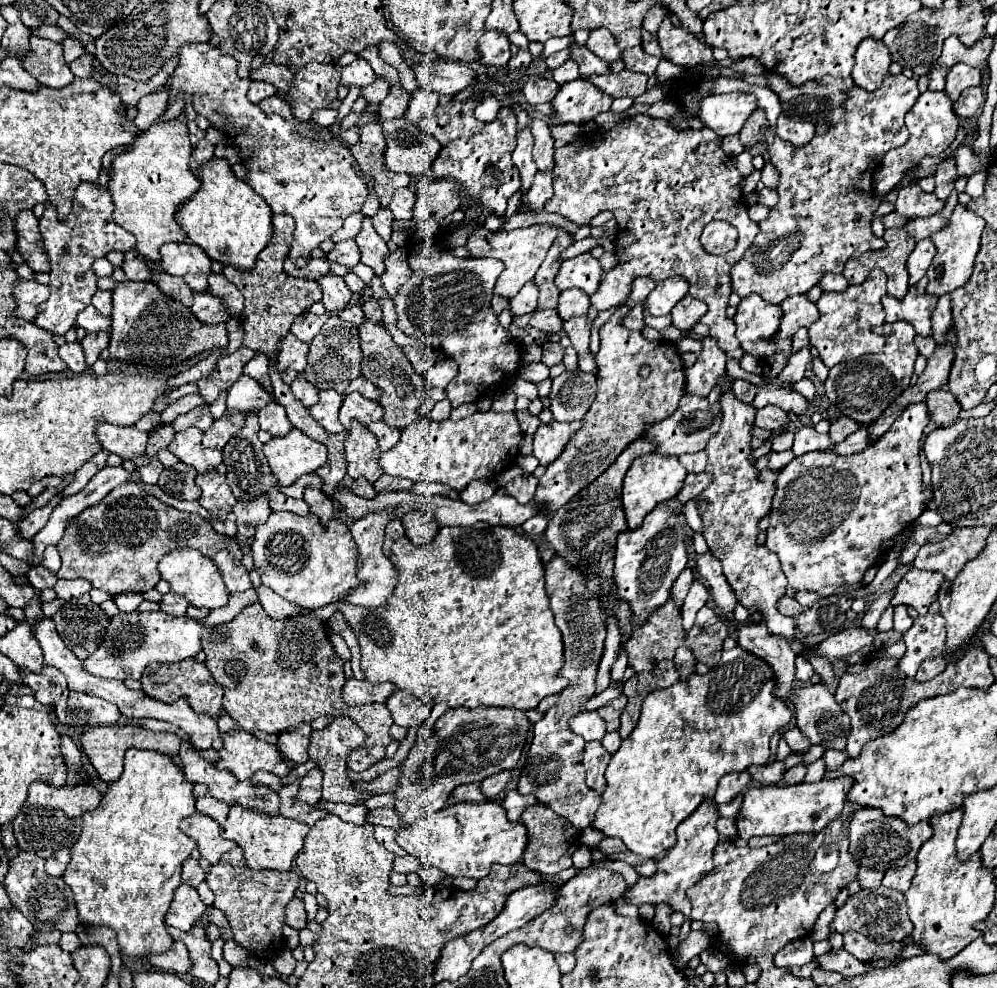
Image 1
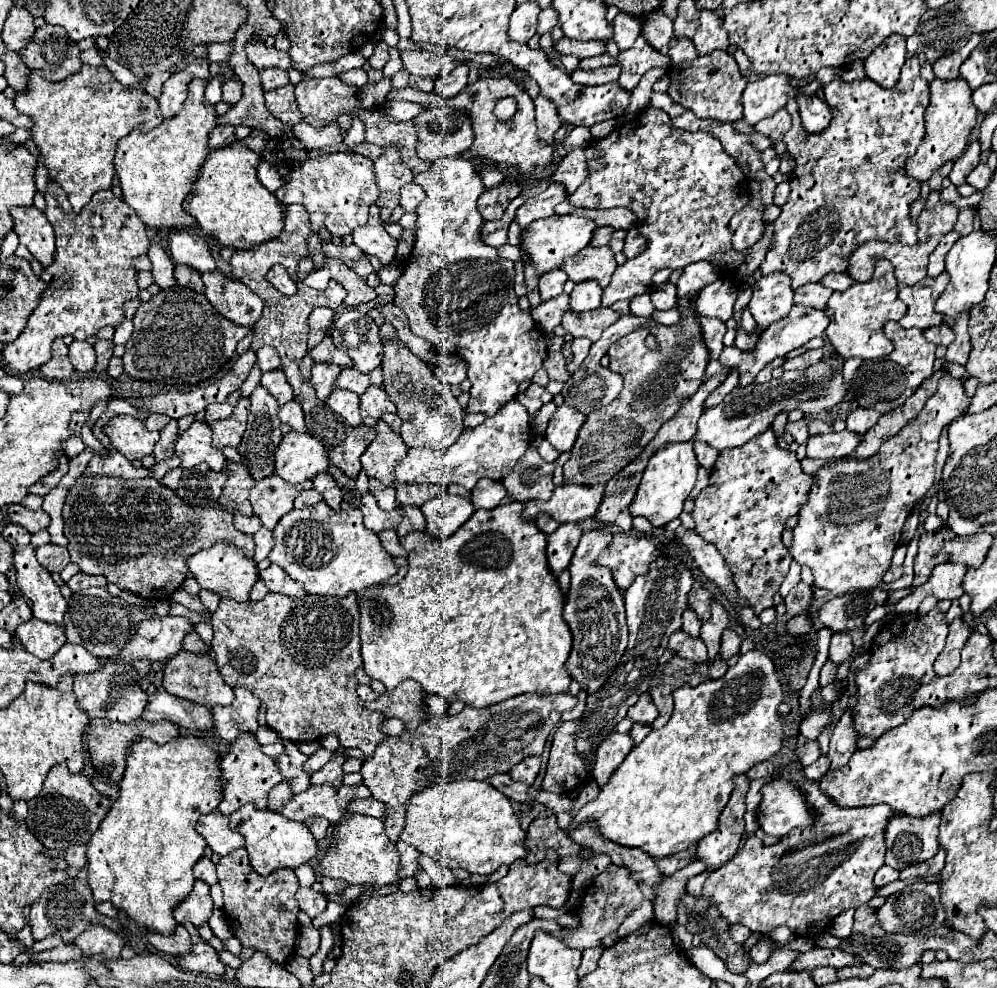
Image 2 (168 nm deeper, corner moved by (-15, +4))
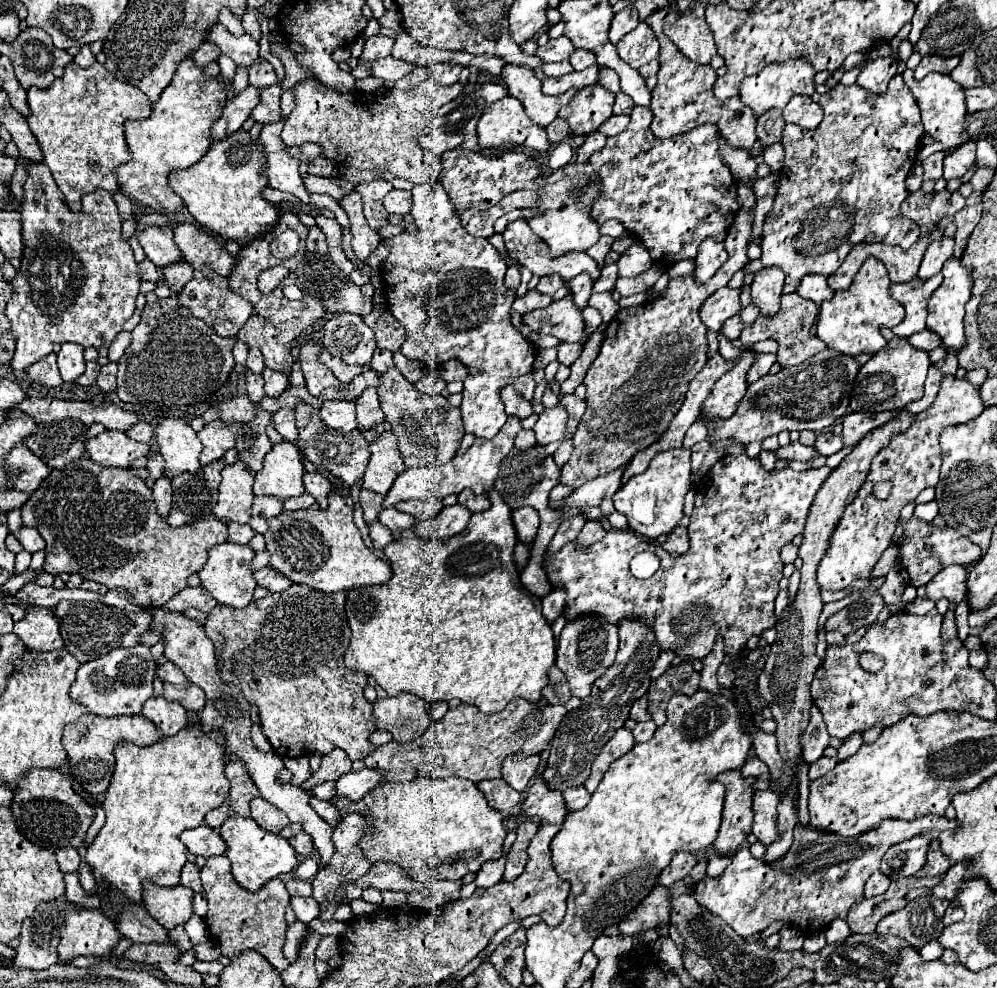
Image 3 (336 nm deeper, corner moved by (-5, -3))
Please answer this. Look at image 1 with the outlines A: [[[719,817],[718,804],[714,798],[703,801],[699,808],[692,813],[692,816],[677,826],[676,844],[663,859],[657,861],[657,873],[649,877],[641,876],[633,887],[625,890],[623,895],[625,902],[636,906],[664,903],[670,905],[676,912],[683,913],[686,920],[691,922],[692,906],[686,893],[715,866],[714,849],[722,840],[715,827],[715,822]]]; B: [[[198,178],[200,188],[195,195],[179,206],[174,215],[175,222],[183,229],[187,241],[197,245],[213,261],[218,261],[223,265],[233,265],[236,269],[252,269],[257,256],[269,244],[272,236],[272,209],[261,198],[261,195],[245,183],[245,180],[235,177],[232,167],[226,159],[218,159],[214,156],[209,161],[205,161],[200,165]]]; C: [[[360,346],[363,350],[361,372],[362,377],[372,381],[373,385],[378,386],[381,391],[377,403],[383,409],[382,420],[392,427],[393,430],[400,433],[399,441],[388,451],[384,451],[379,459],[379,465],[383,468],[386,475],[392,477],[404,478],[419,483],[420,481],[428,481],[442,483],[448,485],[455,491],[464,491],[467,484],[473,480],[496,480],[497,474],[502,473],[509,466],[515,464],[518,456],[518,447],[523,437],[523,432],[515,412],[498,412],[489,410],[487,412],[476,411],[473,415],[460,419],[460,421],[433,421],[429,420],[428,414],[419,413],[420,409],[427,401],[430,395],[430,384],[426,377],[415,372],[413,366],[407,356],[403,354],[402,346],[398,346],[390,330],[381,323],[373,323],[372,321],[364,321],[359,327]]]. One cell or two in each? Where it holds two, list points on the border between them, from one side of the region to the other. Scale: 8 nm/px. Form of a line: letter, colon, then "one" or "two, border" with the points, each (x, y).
A: one
B: one
C: two, border (428, 420), (421, 419), (411, 423), (400, 434)

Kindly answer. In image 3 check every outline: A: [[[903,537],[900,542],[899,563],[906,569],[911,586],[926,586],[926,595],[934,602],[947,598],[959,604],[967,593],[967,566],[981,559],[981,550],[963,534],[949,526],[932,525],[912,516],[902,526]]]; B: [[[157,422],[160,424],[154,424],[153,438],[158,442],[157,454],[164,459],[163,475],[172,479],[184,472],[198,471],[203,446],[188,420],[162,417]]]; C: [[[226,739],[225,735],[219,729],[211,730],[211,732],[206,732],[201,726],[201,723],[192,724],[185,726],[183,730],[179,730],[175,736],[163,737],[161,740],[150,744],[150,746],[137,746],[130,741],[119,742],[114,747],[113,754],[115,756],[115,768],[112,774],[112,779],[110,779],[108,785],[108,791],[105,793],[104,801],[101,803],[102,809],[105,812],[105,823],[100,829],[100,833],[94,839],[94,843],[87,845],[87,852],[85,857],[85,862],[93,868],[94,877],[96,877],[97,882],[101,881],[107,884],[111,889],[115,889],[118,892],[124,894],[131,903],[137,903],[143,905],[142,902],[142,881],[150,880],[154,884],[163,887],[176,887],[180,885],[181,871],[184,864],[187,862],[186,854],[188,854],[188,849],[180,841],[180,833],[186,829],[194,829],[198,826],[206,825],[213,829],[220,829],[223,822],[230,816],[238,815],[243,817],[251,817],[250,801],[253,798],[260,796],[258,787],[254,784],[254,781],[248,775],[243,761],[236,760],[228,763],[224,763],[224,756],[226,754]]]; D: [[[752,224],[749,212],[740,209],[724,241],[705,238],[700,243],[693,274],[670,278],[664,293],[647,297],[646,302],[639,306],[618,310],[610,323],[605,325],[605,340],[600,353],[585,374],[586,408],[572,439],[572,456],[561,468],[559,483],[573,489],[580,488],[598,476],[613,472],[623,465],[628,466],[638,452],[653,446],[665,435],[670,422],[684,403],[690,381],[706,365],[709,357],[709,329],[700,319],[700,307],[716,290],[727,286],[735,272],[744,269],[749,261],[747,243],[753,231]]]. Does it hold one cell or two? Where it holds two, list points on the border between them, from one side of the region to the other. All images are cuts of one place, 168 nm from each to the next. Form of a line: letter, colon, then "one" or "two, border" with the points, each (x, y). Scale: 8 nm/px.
A: two, border (965, 567), (958, 564), (946, 565), (925, 585)
B: one
C: two, border (225, 764), (227, 797), (204, 817), (205, 824)
D: two, border (723, 241), (727, 260), (704, 281), (698, 281), (692, 274)

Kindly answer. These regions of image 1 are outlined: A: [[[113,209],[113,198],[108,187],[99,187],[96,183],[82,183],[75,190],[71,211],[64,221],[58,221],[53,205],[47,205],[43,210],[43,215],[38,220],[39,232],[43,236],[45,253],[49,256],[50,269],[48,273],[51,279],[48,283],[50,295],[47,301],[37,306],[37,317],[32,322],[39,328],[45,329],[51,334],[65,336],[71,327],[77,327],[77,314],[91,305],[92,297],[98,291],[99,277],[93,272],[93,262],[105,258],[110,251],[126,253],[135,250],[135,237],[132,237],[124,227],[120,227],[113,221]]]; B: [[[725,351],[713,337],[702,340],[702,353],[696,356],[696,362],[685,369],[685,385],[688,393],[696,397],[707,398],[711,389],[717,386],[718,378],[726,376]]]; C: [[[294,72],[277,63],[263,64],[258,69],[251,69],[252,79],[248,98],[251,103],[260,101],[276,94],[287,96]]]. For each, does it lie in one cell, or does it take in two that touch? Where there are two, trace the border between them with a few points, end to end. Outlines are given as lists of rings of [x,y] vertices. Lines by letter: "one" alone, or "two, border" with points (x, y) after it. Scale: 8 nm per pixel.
A: one
B: one
C: two, border (252, 80), (264, 80), (270, 83), (278, 93)

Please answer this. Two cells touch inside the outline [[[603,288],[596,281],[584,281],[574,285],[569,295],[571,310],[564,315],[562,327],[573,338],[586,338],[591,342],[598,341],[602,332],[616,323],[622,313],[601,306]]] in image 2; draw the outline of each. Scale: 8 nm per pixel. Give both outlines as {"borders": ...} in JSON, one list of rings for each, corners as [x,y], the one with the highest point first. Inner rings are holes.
{"borders":[[[[596,281],[577,283],[569,295],[570,308],[575,313],[599,309],[602,295],[603,288]]],[[[601,306],[599,309],[582,313],[568,310],[561,321],[562,327],[567,334],[573,338],[586,338],[591,342],[598,341],[602,332],[620,319],[622,313],[611,309],[611,307]]]]}

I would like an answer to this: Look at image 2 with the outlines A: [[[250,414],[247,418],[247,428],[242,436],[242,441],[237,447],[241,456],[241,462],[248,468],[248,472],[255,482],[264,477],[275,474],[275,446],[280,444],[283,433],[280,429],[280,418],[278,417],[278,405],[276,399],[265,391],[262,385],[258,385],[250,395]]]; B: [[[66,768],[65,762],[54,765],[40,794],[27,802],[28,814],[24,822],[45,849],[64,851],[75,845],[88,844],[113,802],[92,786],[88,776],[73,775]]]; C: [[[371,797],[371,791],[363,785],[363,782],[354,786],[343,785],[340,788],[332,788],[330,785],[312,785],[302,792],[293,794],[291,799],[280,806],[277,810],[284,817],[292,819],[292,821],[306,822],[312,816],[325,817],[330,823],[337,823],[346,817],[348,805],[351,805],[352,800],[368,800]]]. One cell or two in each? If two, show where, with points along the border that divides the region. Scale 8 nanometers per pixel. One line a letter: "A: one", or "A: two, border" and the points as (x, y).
A: one
B: one
C: one

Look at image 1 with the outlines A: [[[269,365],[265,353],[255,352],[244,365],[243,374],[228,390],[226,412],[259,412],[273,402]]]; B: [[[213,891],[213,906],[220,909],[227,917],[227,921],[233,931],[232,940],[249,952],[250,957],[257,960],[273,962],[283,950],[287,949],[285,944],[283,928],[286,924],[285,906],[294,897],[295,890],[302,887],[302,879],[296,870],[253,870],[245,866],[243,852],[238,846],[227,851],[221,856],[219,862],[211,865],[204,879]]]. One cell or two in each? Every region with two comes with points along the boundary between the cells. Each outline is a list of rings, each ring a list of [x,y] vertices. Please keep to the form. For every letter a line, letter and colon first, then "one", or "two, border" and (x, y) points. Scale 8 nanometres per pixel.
A: two, border (243, 374), (251, 376), (269, 390)
B: one

